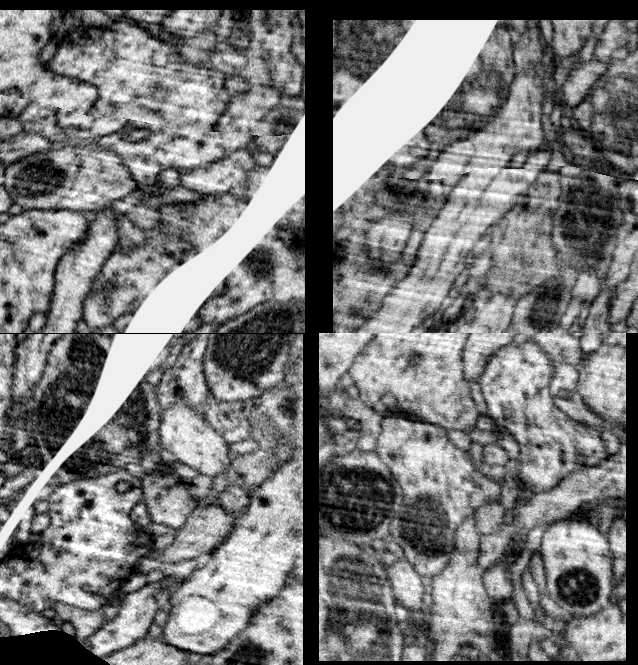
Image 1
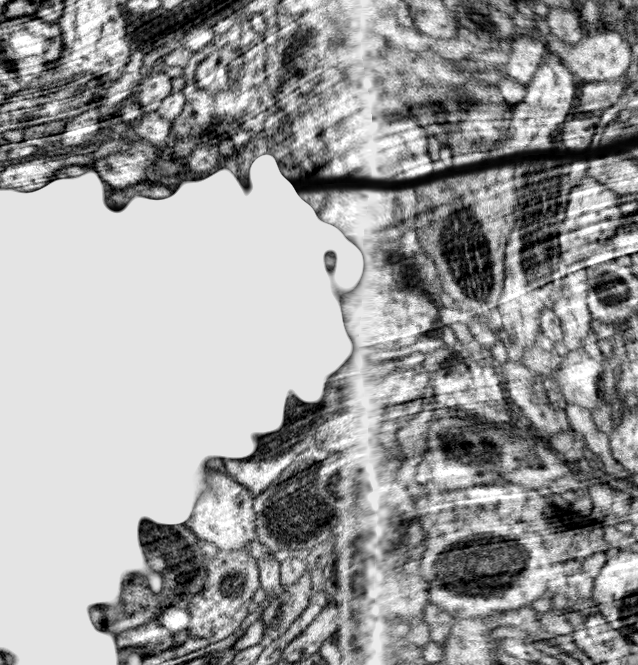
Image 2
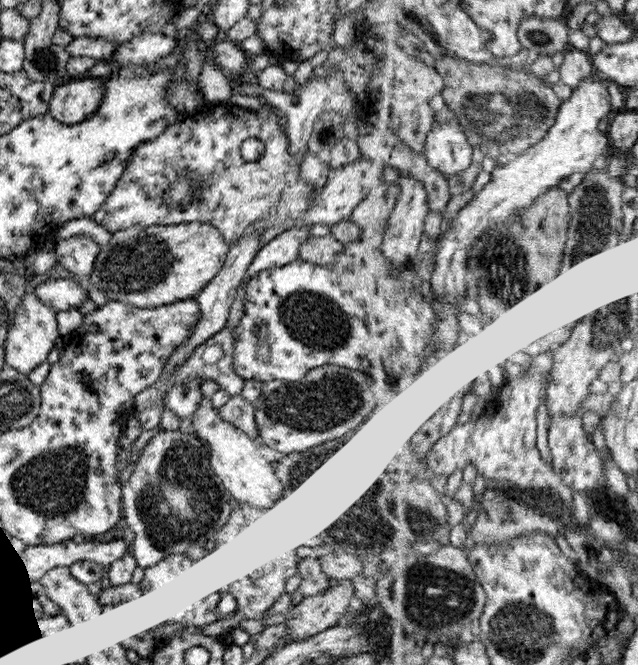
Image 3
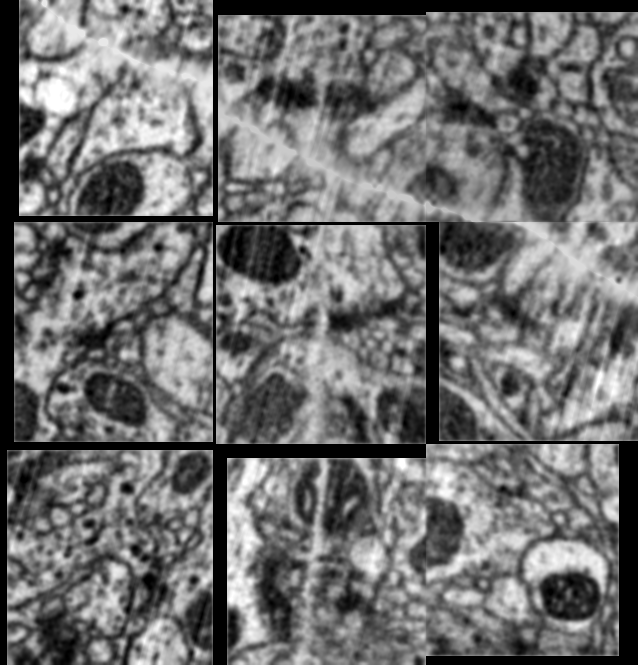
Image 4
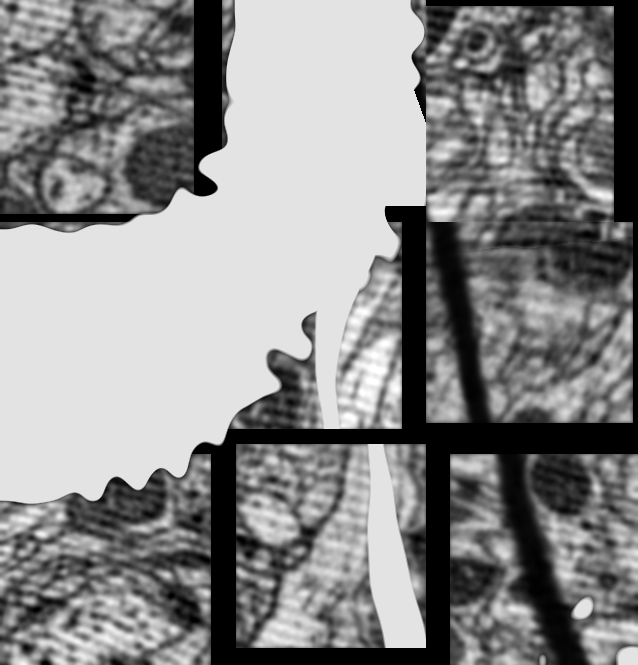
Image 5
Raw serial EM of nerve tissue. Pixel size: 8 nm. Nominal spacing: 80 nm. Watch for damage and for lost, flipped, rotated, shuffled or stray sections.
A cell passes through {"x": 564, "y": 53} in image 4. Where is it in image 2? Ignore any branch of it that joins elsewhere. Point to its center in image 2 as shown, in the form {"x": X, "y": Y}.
{"x": 598, "y": 98}

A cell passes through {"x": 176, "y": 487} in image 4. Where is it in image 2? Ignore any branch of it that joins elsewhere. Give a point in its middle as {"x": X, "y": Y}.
{"x": 232, "y": 581}

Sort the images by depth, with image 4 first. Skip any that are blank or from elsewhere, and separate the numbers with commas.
4, 2, 3, 1, 5

